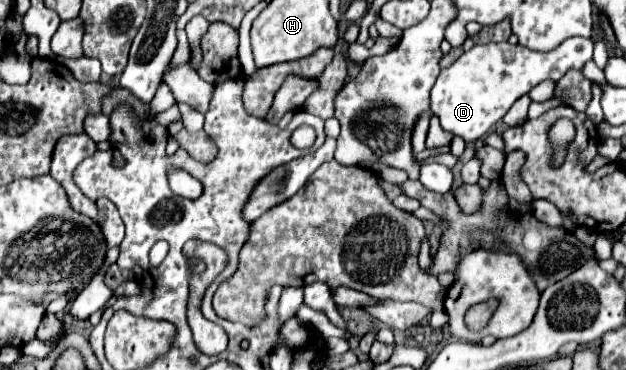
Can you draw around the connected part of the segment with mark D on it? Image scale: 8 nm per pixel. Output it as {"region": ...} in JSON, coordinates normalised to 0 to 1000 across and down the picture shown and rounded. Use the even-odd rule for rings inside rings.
{"region":[[[906,103],[880,141],[851,141],[832,119],[816,124],[813,114],[759,119],[740,141],[717,184],[704,189],[688,243],[688,303],[698,308],[704,341],[736,368],[746,389],[778,368],[784,341],[807,314],[816,281],[842,254],[864,216],[893,216],[909,184],[931,184],[947,151],[944,103]]]}

